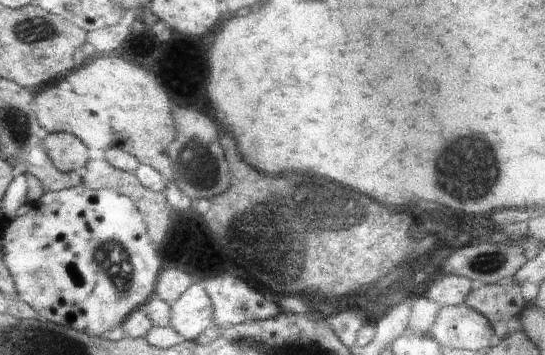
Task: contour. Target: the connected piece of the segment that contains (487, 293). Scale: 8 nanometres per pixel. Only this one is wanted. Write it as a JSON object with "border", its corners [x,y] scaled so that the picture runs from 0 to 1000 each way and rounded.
{"border":[[[936,792],[925,803],[888,803],[881,820],[866,820],[855,837],[855,854],[895,893],[906,938],[925,949],[932,938],[936,893],[950,887],[965,851],[954,831],[954,803]]]}

